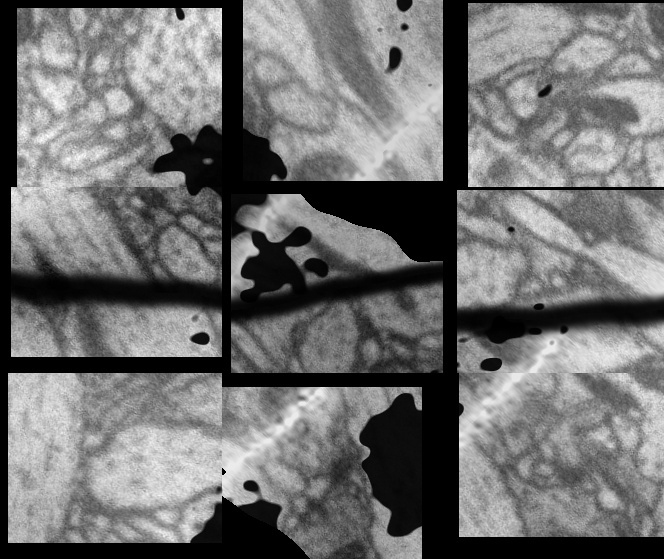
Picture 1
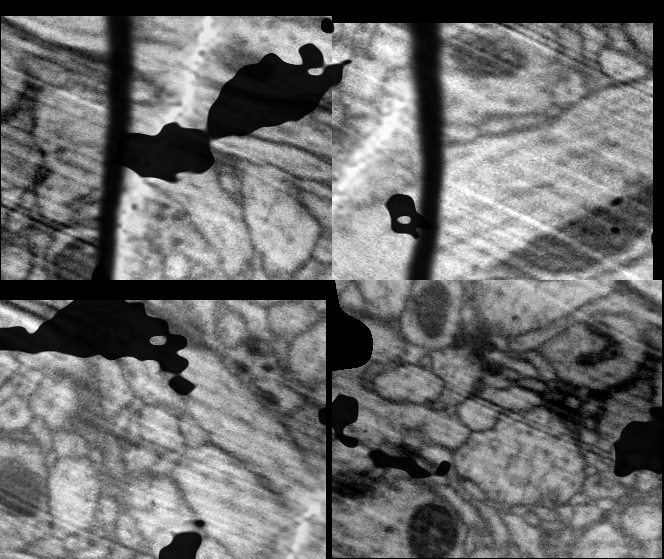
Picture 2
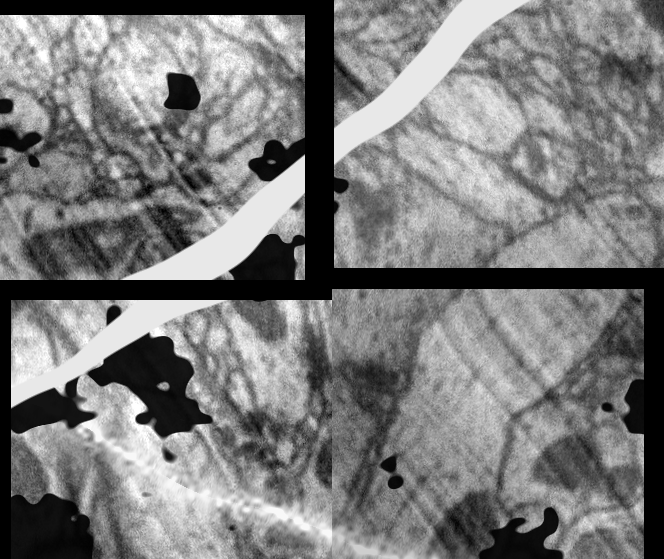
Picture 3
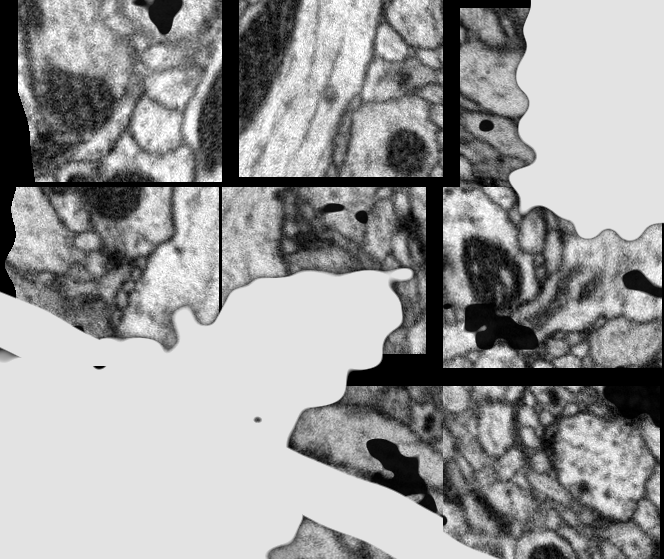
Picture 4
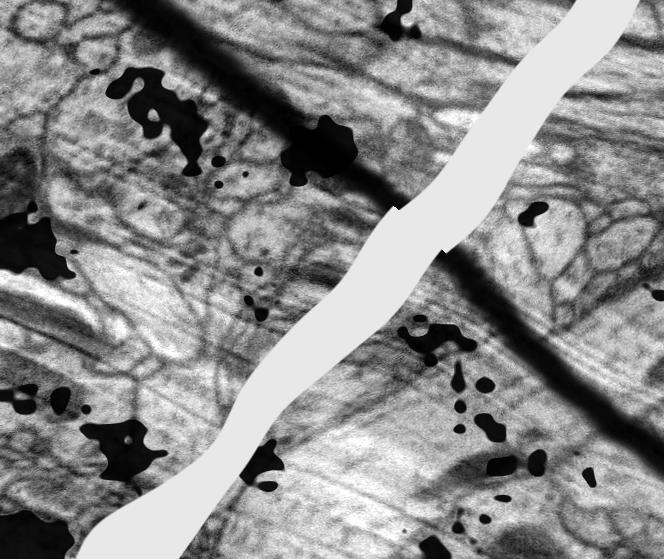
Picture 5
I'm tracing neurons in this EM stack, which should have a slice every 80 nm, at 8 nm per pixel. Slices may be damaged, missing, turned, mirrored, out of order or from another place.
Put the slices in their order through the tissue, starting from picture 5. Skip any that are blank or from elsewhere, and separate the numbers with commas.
5, 1, 2, 4, 3

